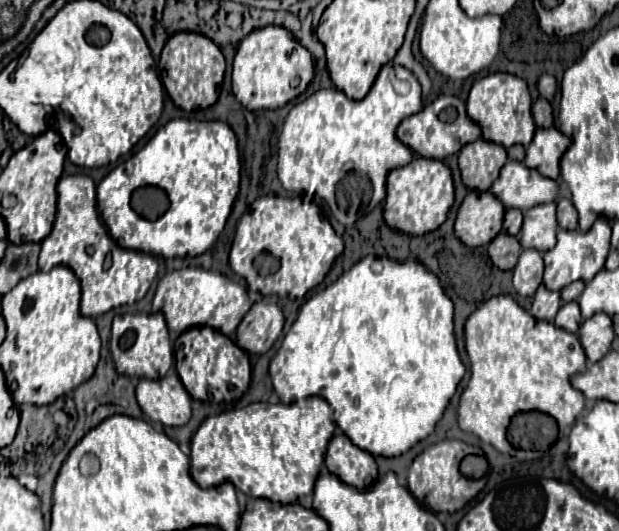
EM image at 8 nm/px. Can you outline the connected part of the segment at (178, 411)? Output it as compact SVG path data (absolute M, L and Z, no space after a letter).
M168 373L166 377L156 381L140 379L136 397L138 405L152 421L176 427L186 425L190 419L192 397L186 393L176 373Z

